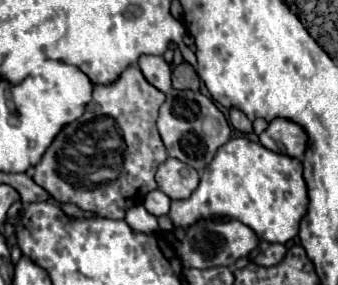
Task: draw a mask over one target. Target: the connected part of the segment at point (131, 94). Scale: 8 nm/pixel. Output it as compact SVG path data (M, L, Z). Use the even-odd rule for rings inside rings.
M135 64L115 82L95 84L93 100L87 104L85 114L57 134L35 166L33 180L57 202L73 202L81 210L117 220L157 188L155 172L167 160L165 146L155 128L163 102L165 94L149 84Z

